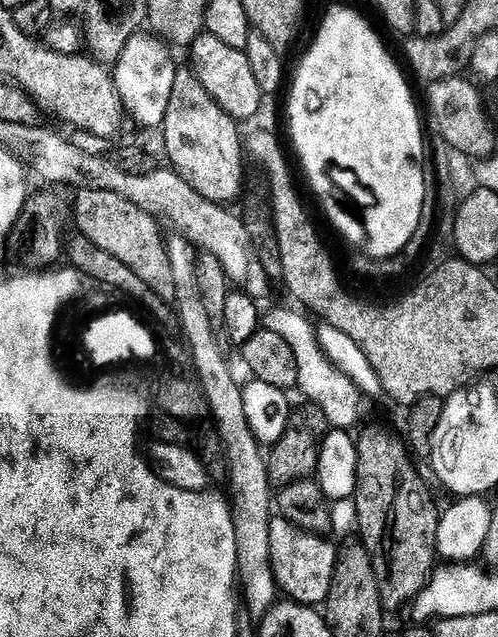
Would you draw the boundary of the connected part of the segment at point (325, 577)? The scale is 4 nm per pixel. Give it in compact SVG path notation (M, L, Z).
M281 516L272 517L270 522L270 566L274 569L276 585L292 601L303 606L318 607L324 605L332 587L335 575L338 549L332 547L324 537L300 532L298 527L285 521Z

